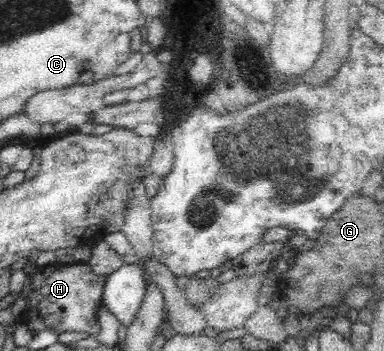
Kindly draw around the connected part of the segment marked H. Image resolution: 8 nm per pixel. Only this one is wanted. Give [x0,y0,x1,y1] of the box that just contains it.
[20,263,107,335]

